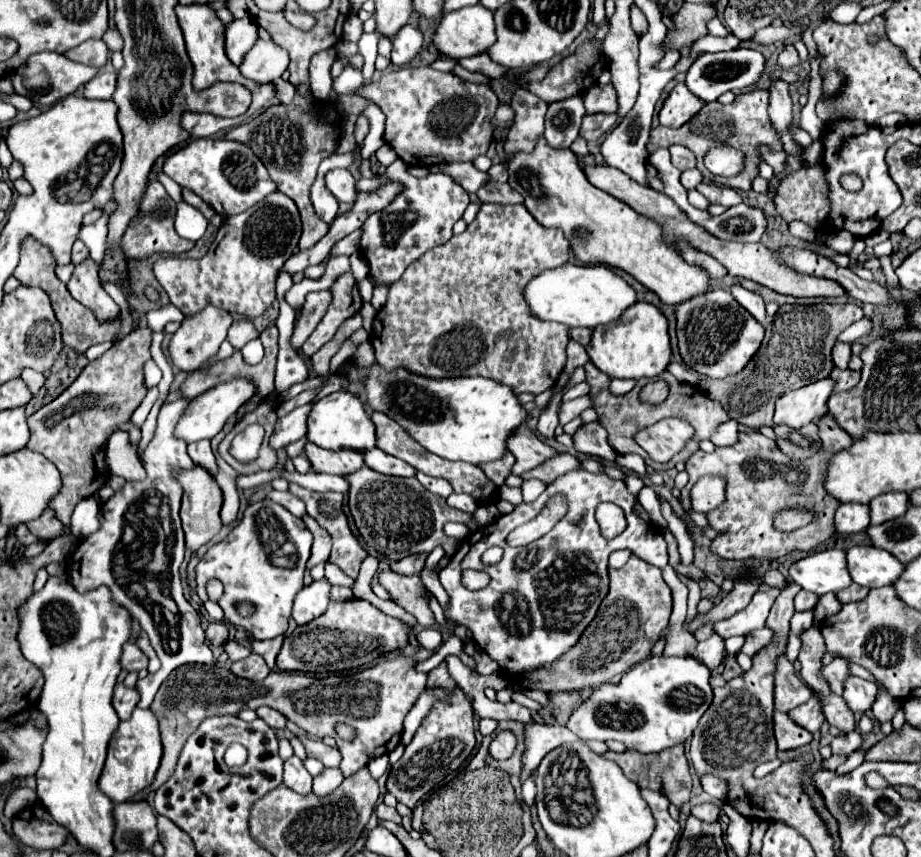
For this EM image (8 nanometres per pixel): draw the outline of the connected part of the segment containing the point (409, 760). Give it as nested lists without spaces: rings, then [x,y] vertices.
[[[446,662],[428,672],[428,688],[450,688],[450,700],[440,700],[438,704],[434,704],[430,716],[422,720],[412,742],[406,746],[402,758],[390,768],[386,780],[386,790],[408,808],[414,808],[420,798],[442,786],[450,774],[462,768],[462,764],[476,746],[476,734],[474,734],[476,730],[472,722],[474,710],[470,698],[466,696],[466,692],[460,690],[460,686],[448,674]]]

